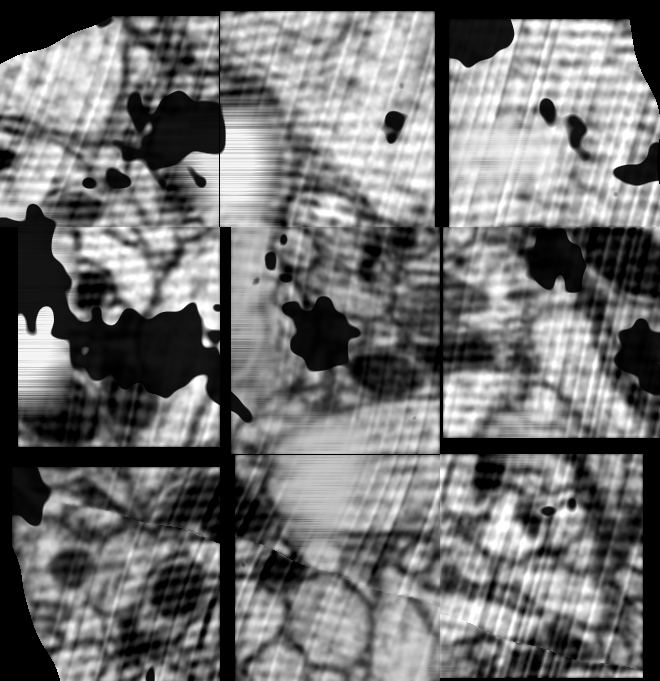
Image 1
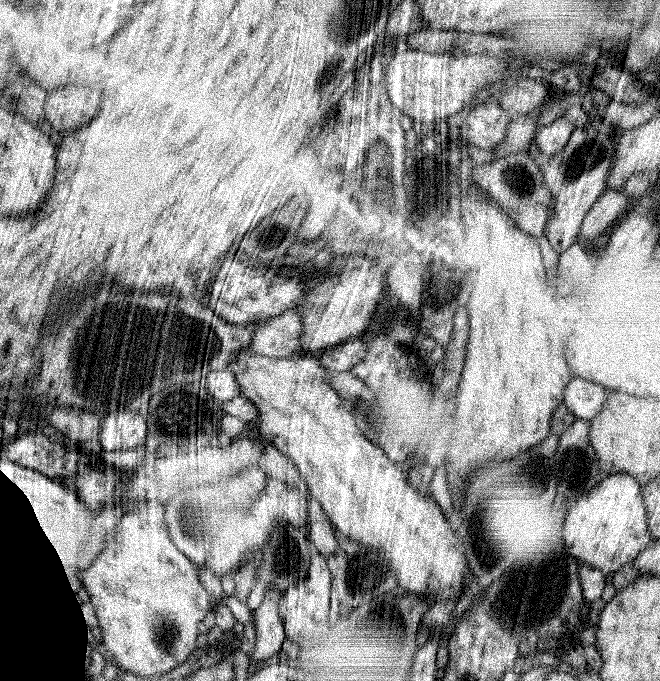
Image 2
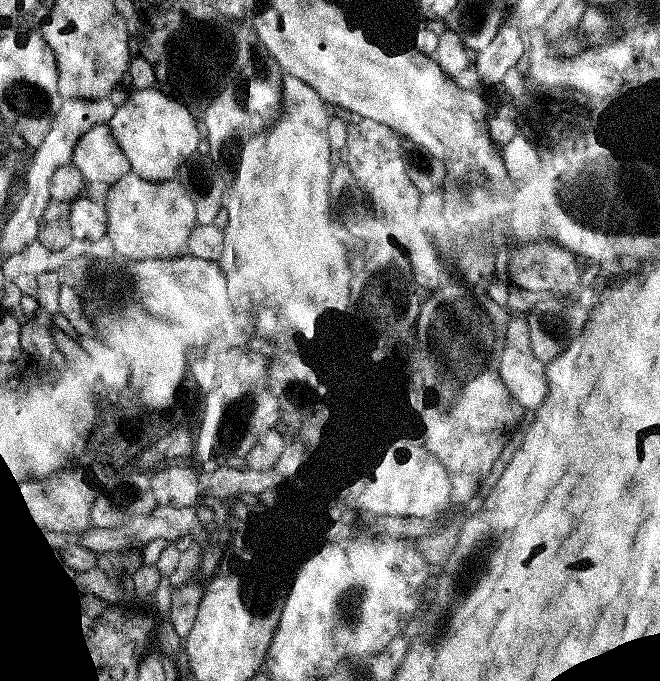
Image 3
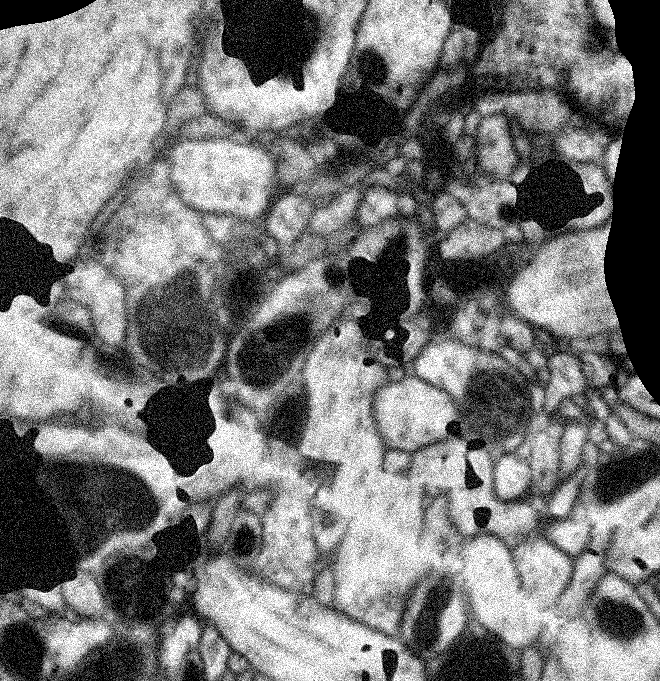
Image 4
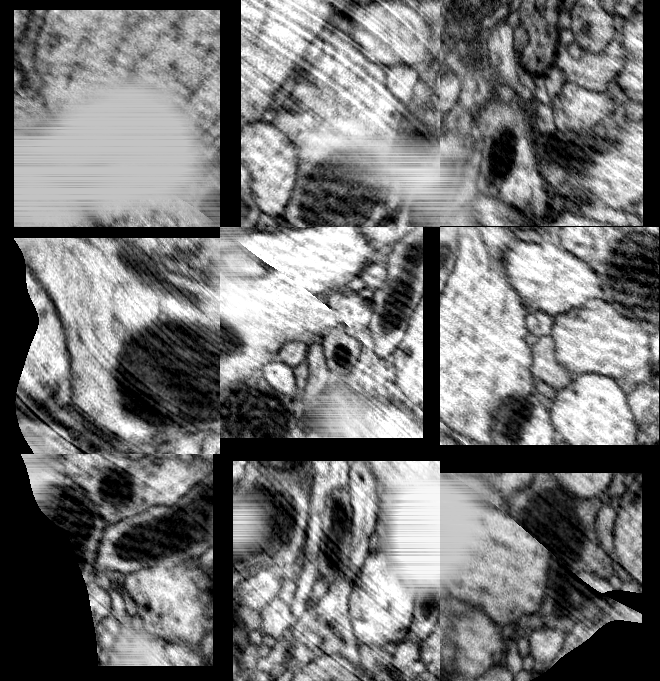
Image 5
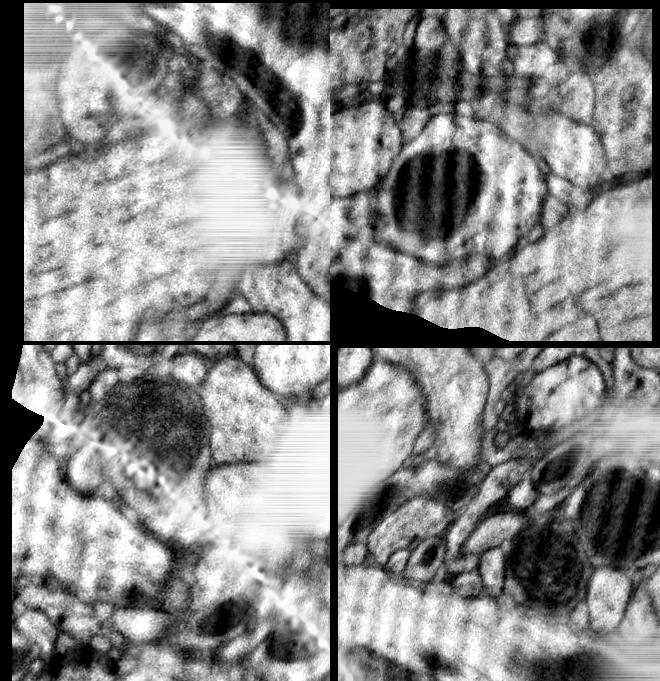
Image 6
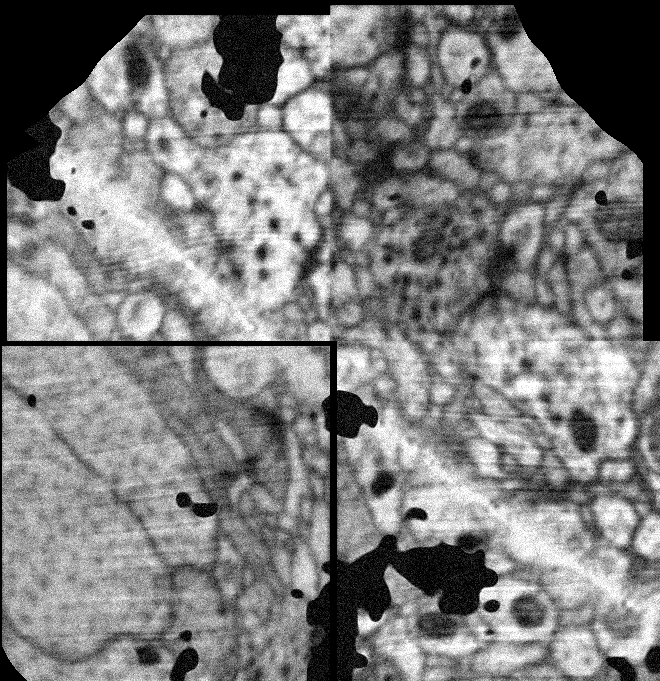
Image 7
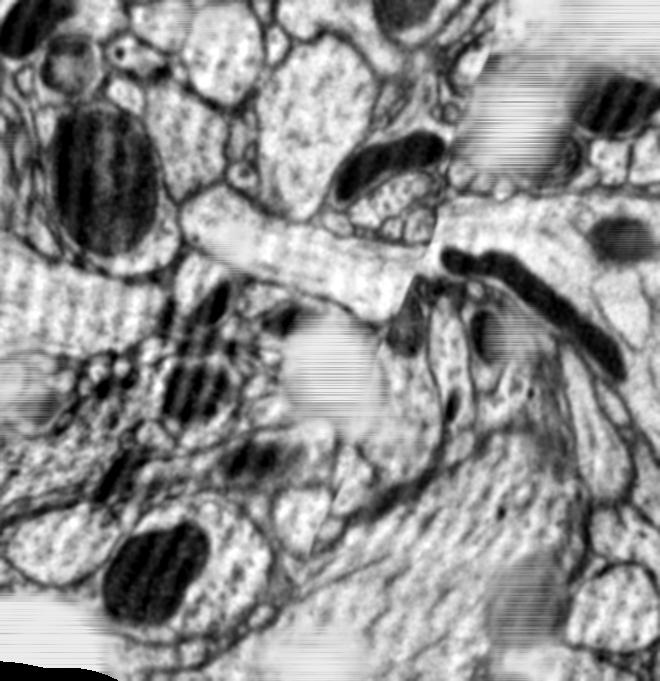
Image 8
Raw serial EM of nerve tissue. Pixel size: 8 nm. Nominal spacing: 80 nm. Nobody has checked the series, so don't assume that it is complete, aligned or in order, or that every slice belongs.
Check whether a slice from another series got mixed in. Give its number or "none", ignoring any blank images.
7

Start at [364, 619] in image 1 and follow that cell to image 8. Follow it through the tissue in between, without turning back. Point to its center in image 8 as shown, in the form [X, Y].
[191, 135]

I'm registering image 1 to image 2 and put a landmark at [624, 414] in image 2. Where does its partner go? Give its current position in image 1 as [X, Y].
[346, 599]

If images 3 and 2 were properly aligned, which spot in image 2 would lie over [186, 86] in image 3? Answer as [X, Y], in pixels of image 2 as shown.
[550, 568]

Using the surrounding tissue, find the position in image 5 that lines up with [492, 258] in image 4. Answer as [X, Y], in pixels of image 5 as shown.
[608, 126]

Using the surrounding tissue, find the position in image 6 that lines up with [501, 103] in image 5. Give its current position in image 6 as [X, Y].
[164, 662]

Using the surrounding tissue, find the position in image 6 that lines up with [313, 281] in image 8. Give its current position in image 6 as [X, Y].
[320, 596]

